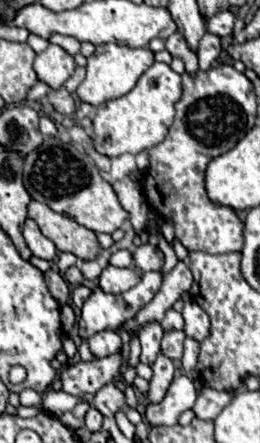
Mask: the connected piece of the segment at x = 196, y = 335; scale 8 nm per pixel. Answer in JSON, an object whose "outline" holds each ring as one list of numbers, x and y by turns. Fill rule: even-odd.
{"outline":[[193,300,185,302,183,308,183,318,185,318,185,334,191,336,193,340,201,342,205,336,209,336,209,316,201,310,201,306]]}

